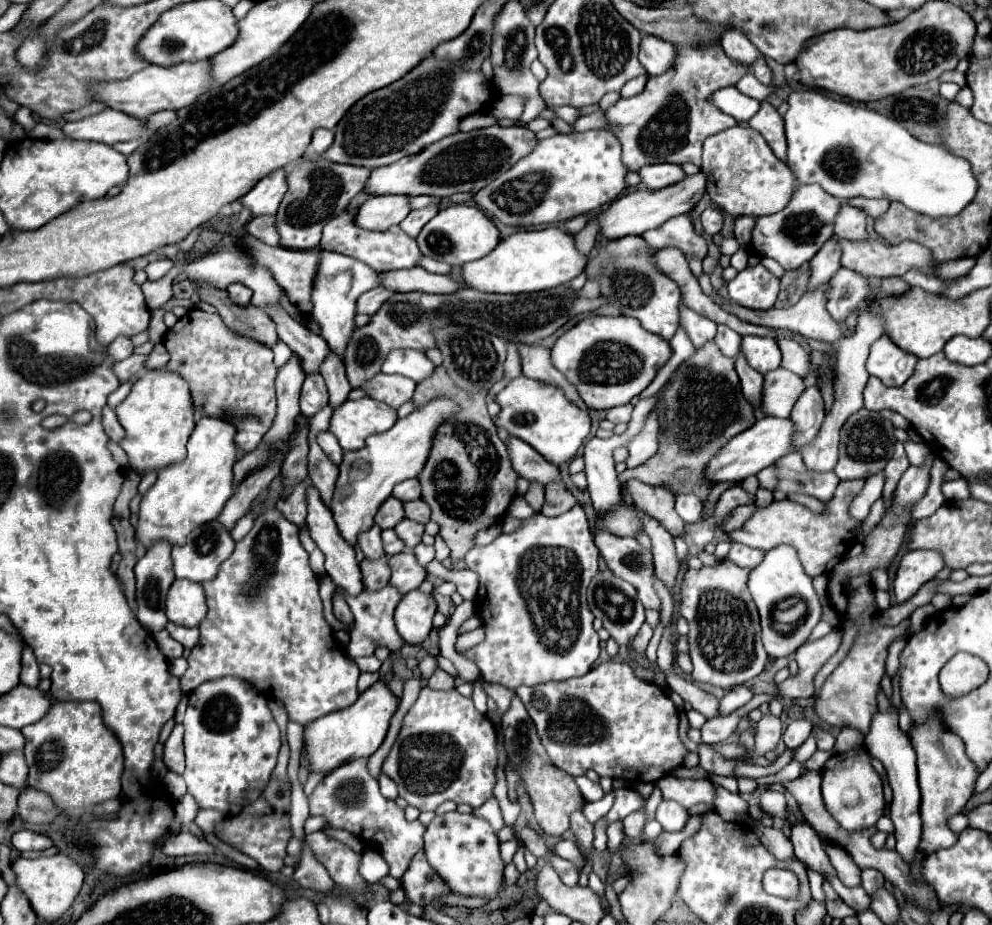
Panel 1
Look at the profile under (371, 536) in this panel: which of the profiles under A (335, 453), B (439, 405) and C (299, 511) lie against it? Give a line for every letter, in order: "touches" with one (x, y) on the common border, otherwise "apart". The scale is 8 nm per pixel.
A: apart
B: touches (361, 532)
C: apart

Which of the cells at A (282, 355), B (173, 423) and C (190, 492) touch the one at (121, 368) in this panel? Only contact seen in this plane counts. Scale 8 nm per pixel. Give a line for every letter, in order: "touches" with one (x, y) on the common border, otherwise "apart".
A: apart
B: touches (138, 375)
C: apart

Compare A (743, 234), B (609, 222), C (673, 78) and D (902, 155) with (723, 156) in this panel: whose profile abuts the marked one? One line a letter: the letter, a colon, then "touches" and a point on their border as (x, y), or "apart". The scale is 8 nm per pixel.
A: touches (746, 215)
B: touches (705, 180)
C: touches (709, 136)
D: touches (792, 172)

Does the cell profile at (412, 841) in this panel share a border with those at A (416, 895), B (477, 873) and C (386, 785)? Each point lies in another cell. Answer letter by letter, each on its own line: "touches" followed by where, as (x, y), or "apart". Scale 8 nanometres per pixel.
A: touches (408, 864)
B: touches (423, 837)
C: touches (381, 792)

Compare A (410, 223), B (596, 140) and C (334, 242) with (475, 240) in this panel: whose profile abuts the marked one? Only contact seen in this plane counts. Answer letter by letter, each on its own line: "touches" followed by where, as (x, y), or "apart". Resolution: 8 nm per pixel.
A: touches (426, 223)
B: touches (484, 212)
C: touches (418, 246)

